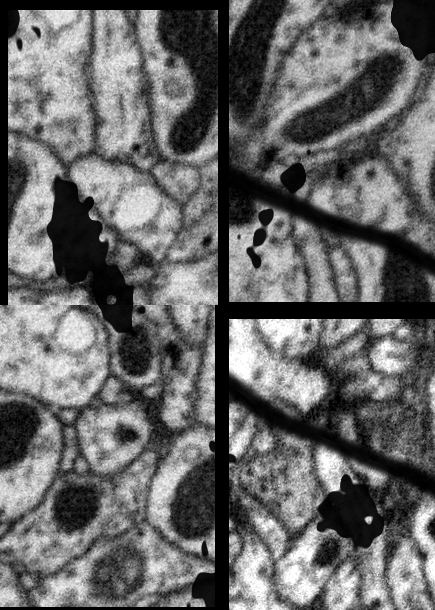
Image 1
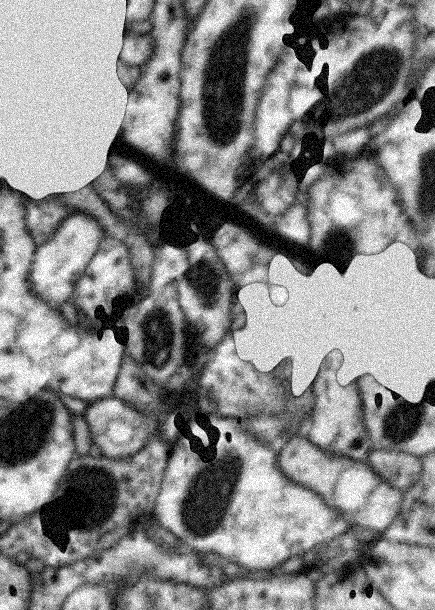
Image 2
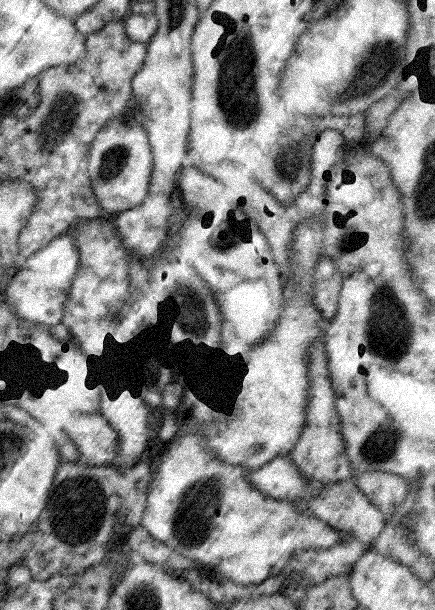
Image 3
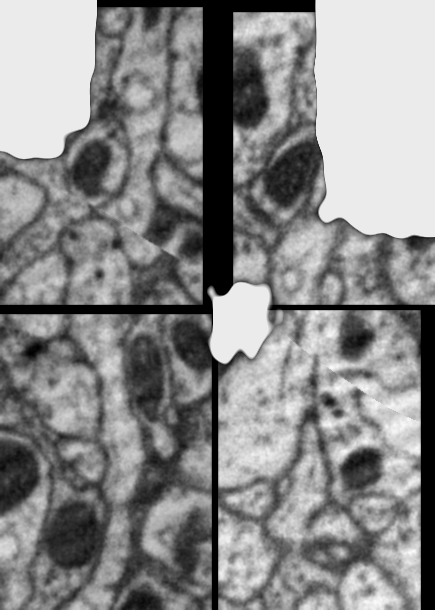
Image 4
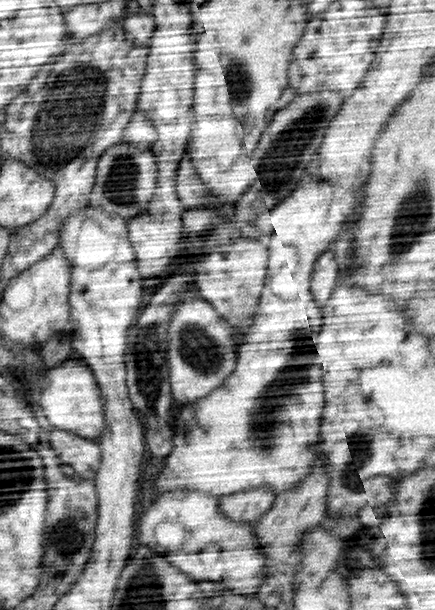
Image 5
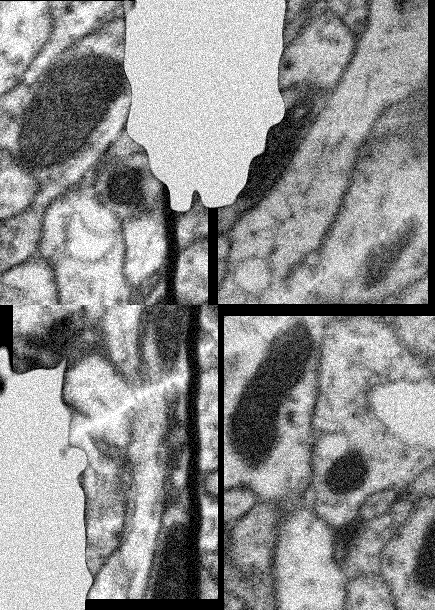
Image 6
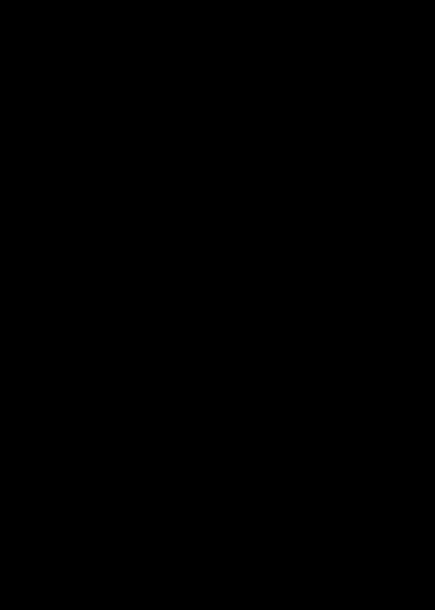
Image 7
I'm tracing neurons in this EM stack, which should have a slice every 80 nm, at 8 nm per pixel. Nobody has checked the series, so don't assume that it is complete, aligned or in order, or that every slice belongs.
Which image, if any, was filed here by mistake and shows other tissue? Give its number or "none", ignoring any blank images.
none

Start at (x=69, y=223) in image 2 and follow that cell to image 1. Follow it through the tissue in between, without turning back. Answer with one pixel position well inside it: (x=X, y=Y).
(x=301, y=574)

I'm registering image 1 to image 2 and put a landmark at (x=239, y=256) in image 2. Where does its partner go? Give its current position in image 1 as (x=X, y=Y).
(x=235, y=267)

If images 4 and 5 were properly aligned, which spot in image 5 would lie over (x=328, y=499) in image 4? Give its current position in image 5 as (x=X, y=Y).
(x=336, y=499)

